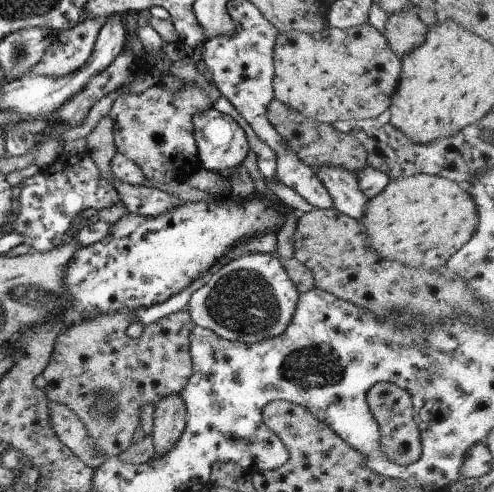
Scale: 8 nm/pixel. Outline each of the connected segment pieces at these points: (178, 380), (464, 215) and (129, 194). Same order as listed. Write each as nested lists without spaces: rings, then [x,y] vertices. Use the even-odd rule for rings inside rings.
[[[179,310],[147,324],[137,338],[129,338],[125,334],[129,326],[126,313],[128,312],[102,314],[65,328],[56,336],[51,356],[41,372],[48,400],[65,404],[85,426],[87,436],[95,444],[97,452],[107,459],[117,458],[118,454],[129,448],[133,432],[139,426],[140,407],[145,404],[154,405],[163,396],[175,392],[180,394],[192,372],[188,344],[189,332],[193,327],[187,310]]]
[[[417,173],[407,178],[389,179],[377,196],[367,200],[365,214],[359,222],[365,228],[369,250],[373,250],[377,256],[413,268],[437,270],[471,238],[478,220],[475,204],[462,185],[437,175]]]
[[[111,178],[111,186],[118,191],[118,197],[126,210],[143,218],[155,218],[165,210],[181,206],[182,201],[161,190],[144,185],[127,184],[117,178]]]

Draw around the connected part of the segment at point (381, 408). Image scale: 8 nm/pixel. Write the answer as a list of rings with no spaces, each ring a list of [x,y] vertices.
[[[386,382],[374,384],[366,392],[366,403],[371,416],[379,426],[379,446],[389,462],[400,466],[412,466],[421,452],[420,434],[413,416],[411,400],[405,389]]]

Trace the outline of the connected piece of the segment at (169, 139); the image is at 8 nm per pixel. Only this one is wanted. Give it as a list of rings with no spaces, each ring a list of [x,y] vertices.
[[[184,82],[183,90],[171,94],[160,84],[137,94],[123,92],[111,102],[107,112],[112,124],[113,144],[121,153],[139,167],[149,181],[167,184],[171,180],[184,182],[200,168],[197,147],[193,140],[191,116],[211,108],[211,100],[193,82]]]

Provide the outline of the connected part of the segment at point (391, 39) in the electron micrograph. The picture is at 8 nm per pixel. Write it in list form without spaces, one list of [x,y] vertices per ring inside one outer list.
[[[409,4],[401,12],[389,14],[383,26],[382,38],[398,59],[421,46],[425,40],[427,26],[418,18],[416,11],[417,8]]]

